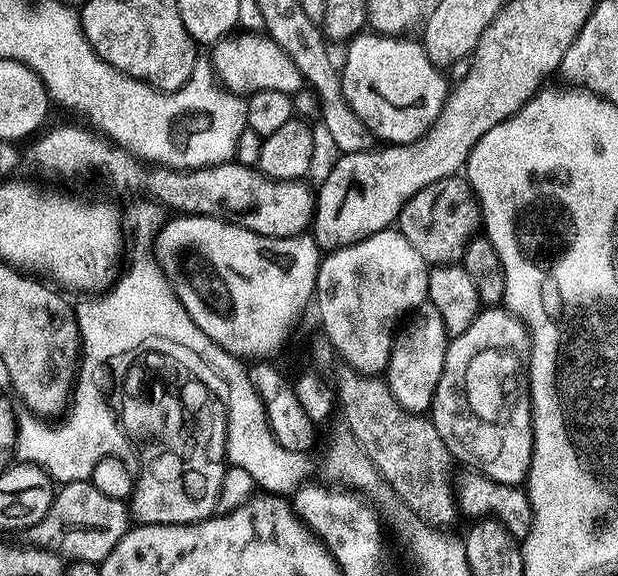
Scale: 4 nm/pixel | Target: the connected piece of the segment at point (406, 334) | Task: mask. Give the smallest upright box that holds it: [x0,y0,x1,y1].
[386,304,450,414]

